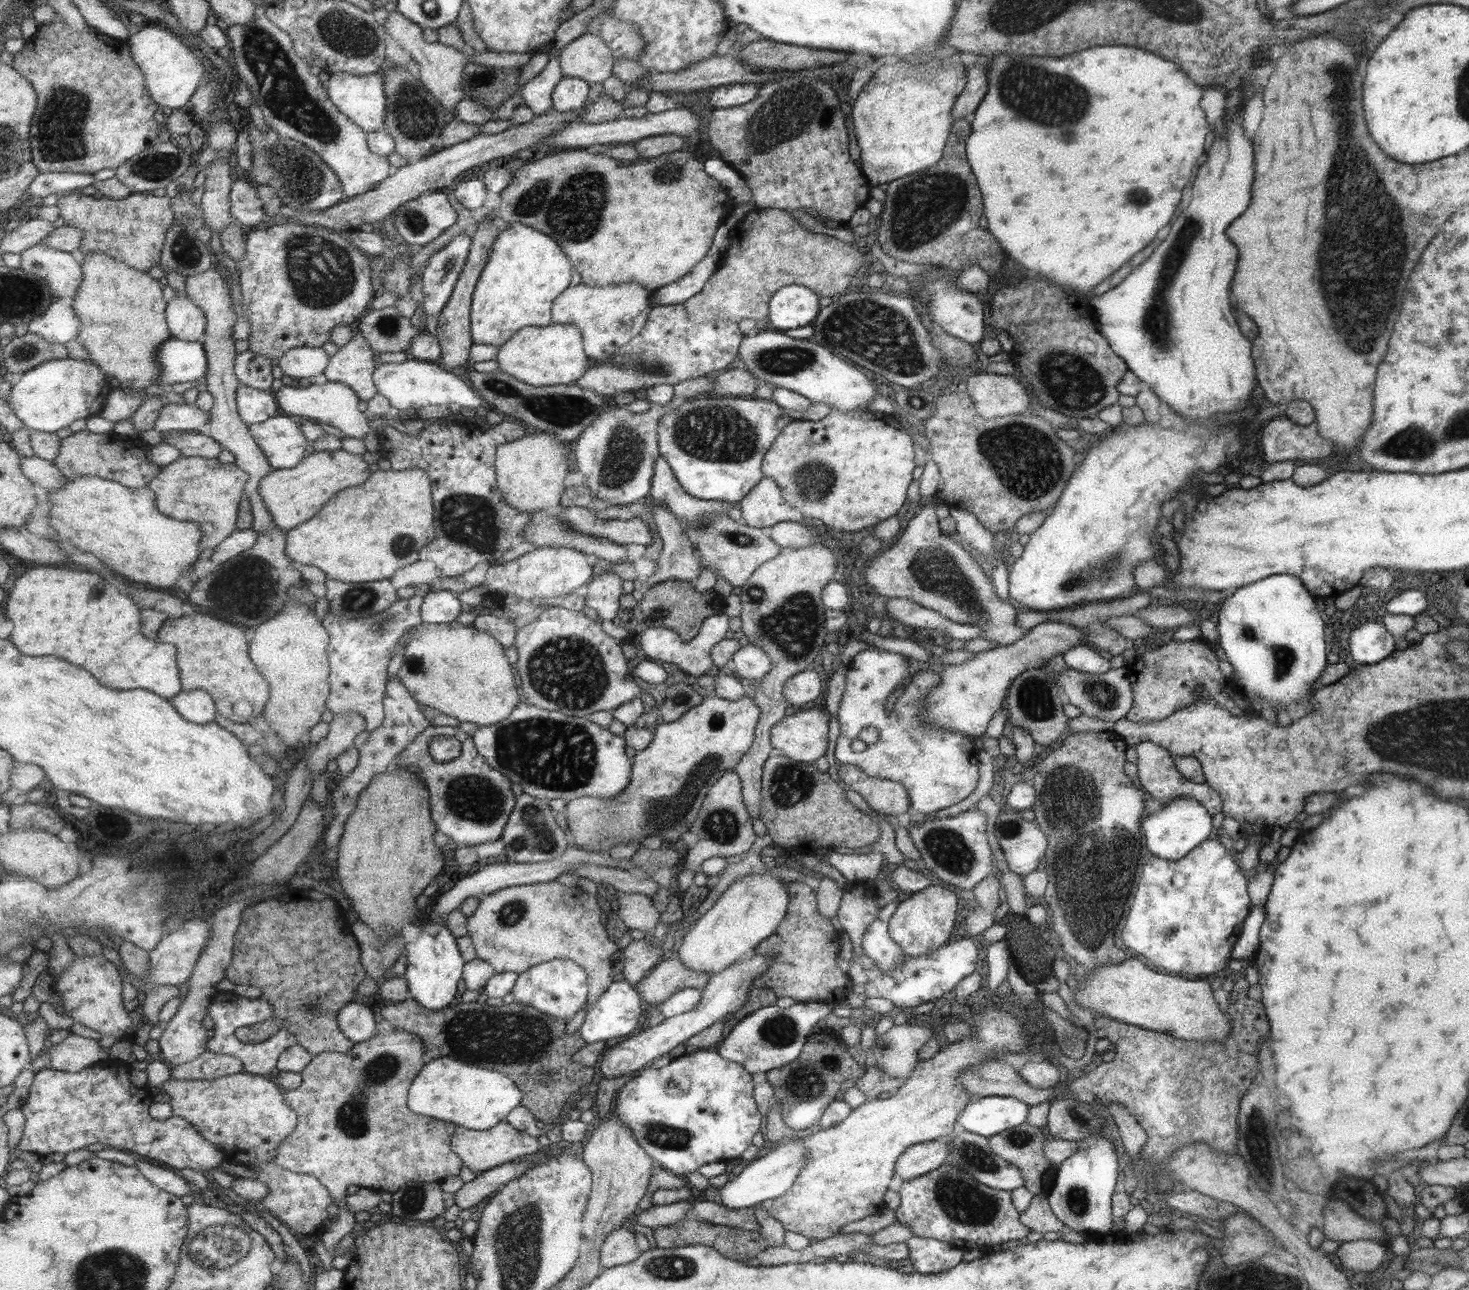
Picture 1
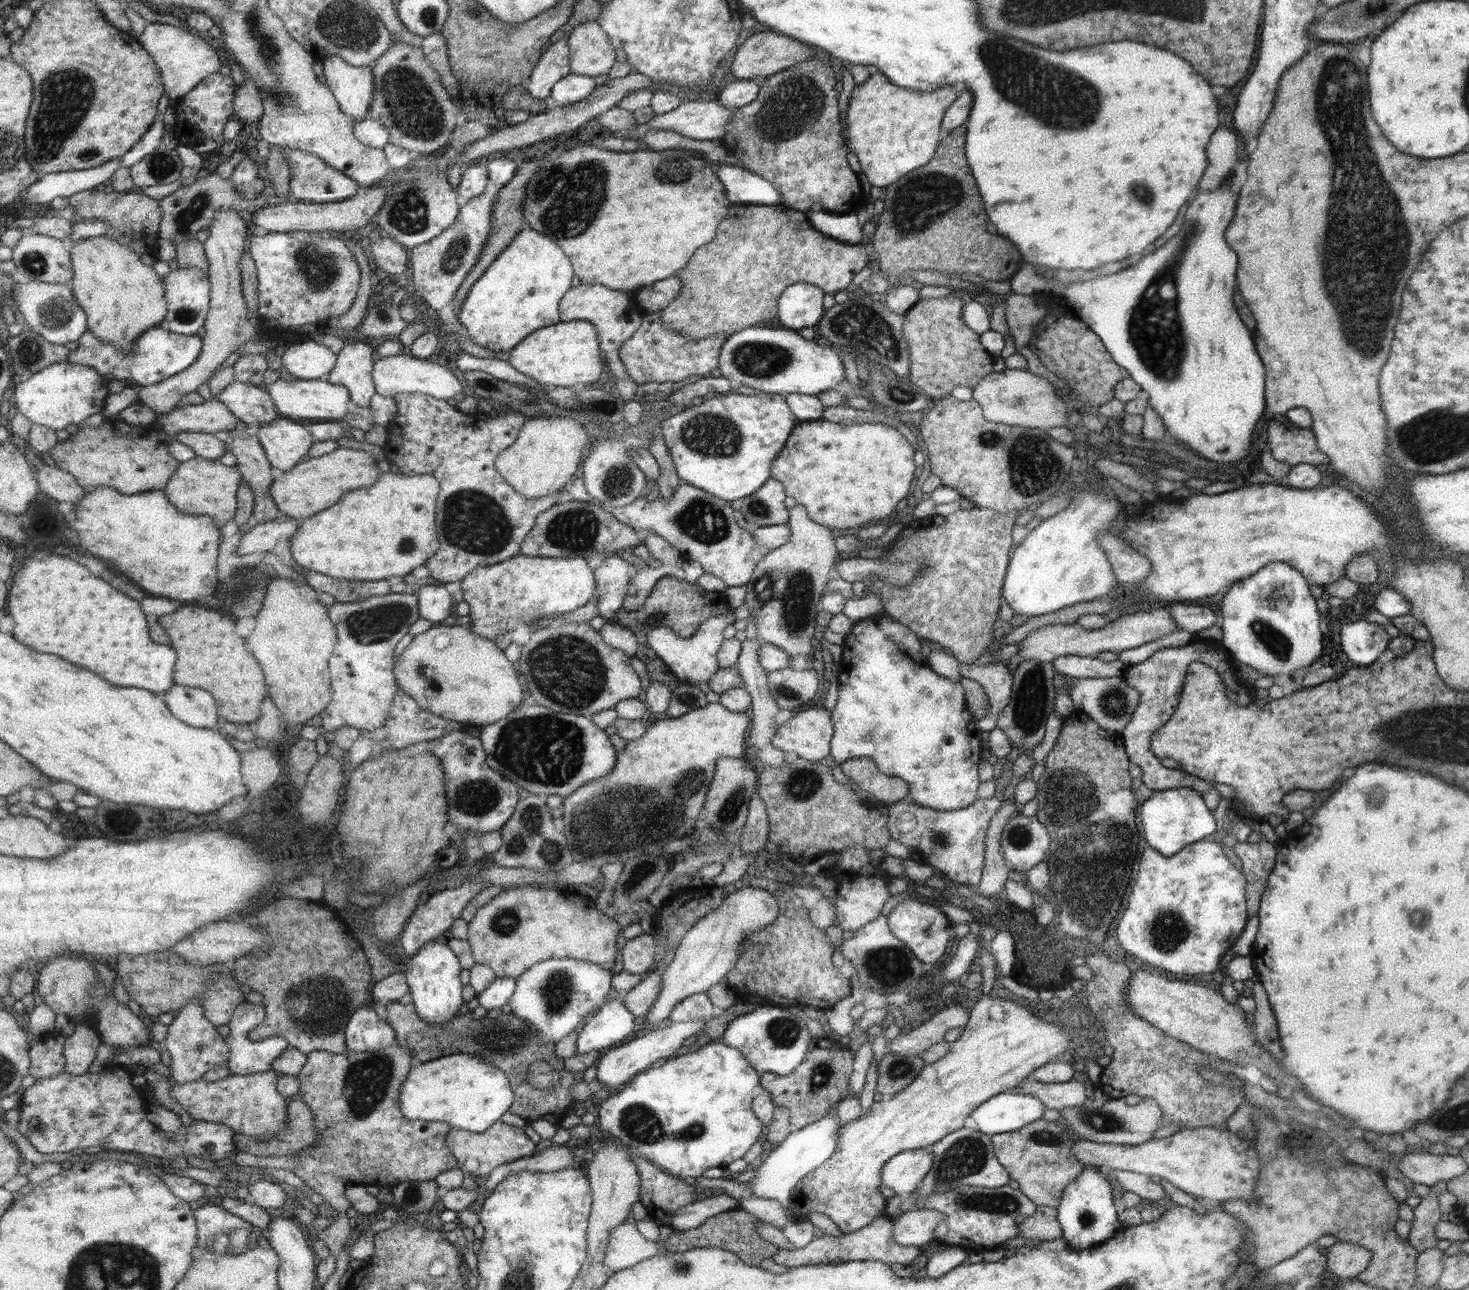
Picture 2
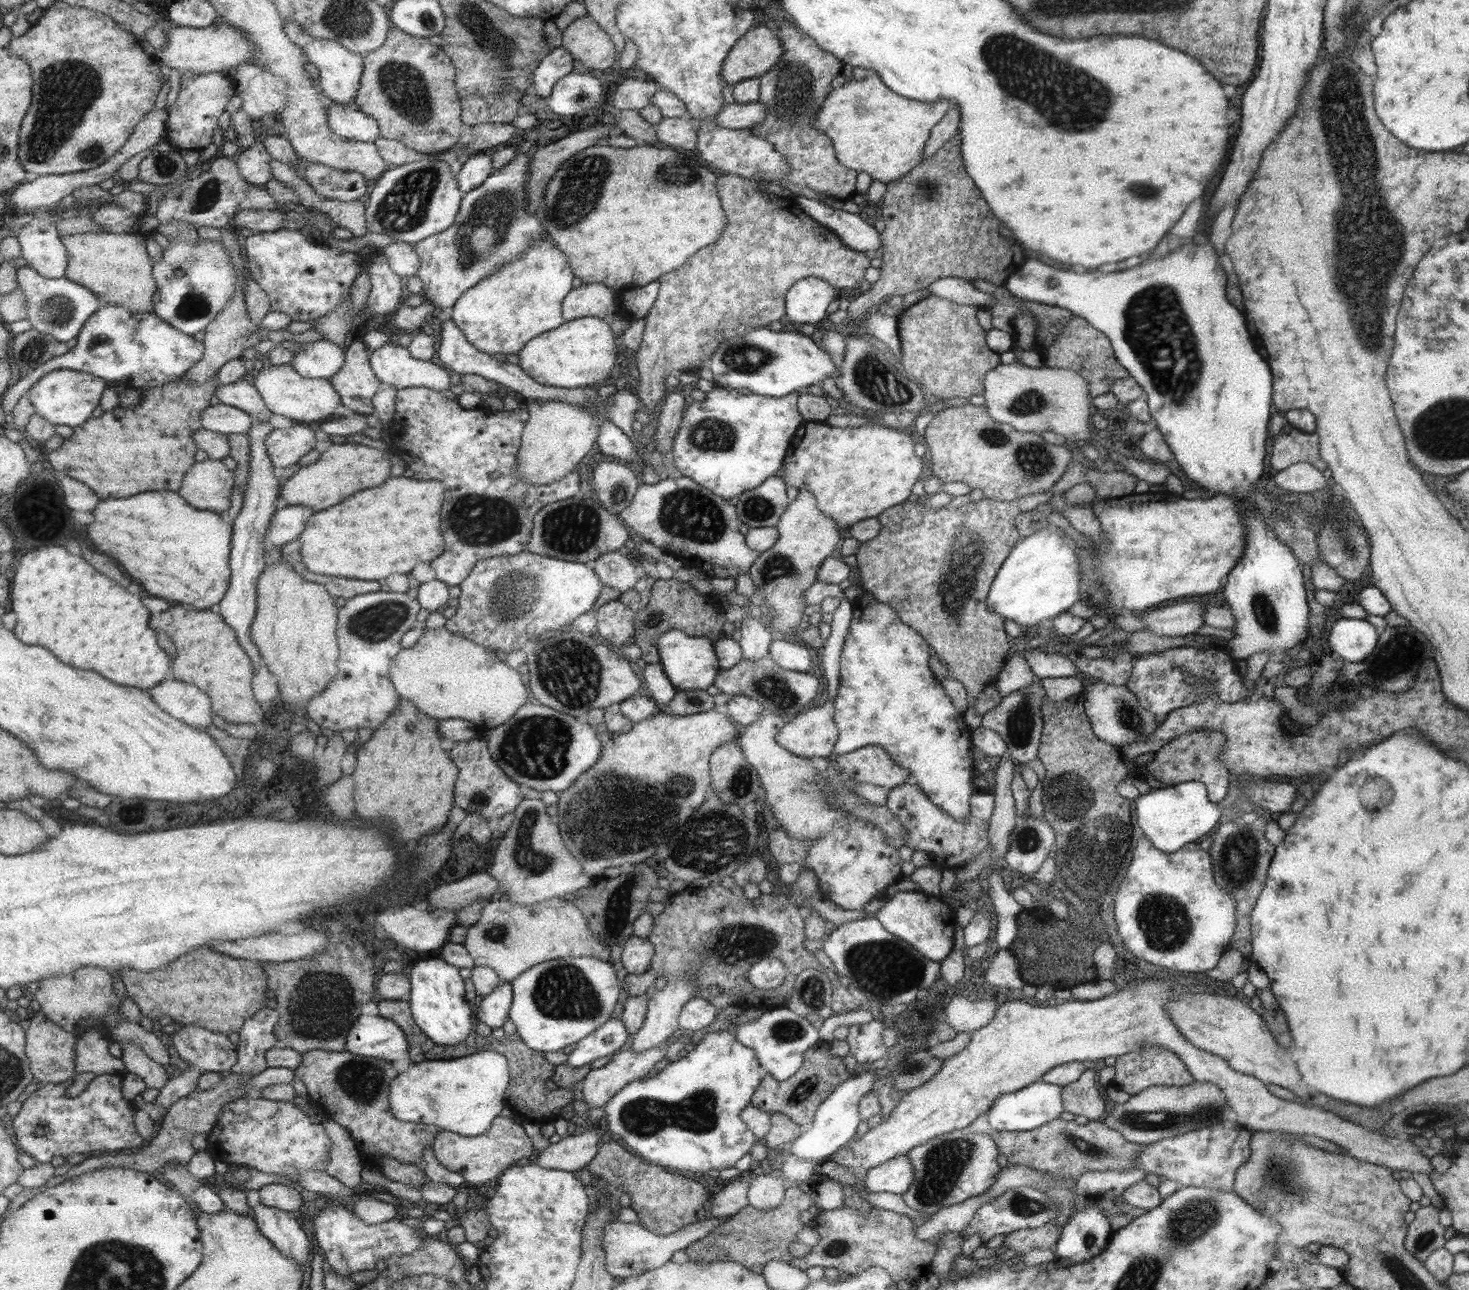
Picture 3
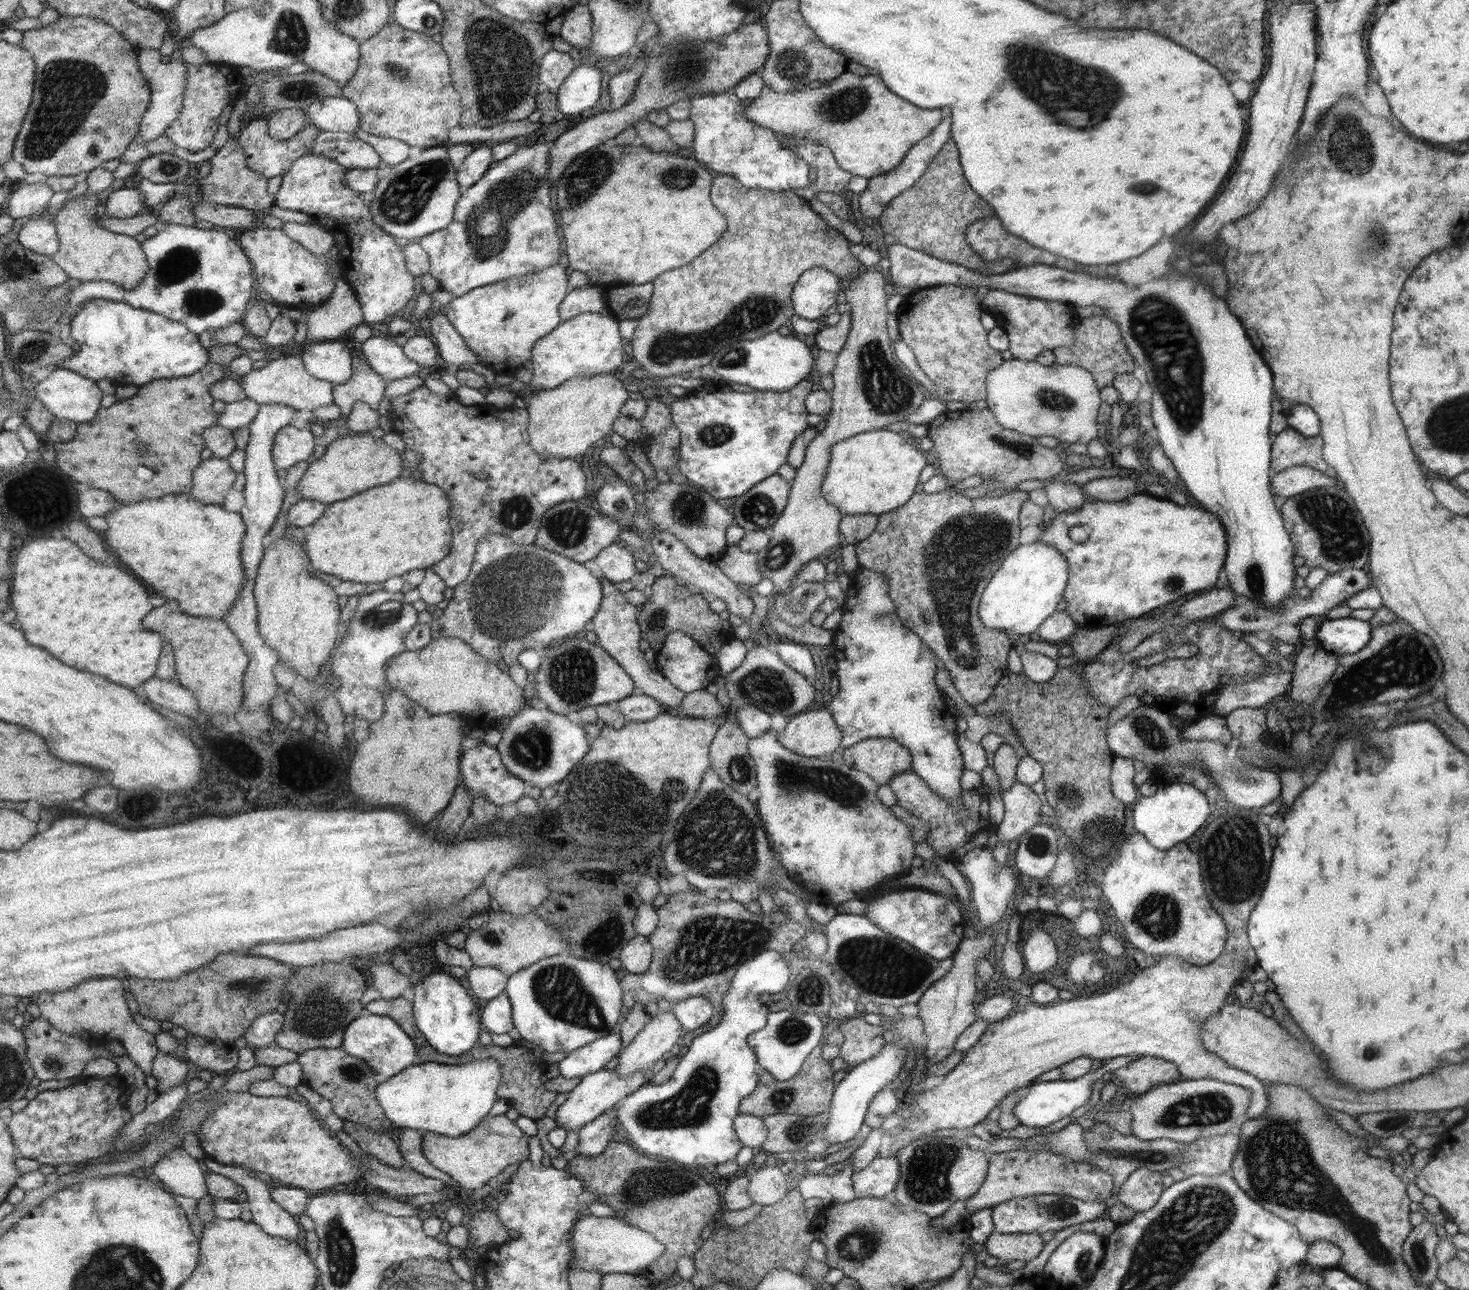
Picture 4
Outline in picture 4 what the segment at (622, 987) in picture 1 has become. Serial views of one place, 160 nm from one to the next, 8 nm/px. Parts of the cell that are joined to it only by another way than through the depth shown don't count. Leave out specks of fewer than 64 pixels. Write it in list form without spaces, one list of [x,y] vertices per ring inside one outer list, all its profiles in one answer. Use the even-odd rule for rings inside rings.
[[[617,1030],[605,1038],[600,1038],[576,1052],[568,1054],[559,1062],[560,1074],[565,1078],[577,1078],[599,1072],[623,1050],[622,1034]]]

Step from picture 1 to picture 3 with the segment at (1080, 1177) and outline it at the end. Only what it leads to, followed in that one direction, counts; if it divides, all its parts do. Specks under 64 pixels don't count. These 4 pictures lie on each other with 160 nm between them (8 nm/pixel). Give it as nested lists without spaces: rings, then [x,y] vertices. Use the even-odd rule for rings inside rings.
[[[1089,1204],[1069,1216],[1054,1245],[1053,1255],[1061,1268],[1073,1267],[1097,1257],[1110,1241],[1111,1228],[1097,1206]]]

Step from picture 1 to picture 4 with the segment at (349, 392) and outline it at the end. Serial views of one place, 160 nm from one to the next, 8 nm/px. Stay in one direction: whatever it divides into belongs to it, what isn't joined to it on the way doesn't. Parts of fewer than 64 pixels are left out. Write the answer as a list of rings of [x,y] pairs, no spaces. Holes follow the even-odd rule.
[[[280,357],[271,360],[267,367],[253,370],[240,378],[240,385],[245,389],[249,399],[255,399],[260,405],[288,404],[297,410],[315,412],[322,406],[329,406],[336,402],[334,398],[334,384],[314,378],[309,374],[301,357]]]

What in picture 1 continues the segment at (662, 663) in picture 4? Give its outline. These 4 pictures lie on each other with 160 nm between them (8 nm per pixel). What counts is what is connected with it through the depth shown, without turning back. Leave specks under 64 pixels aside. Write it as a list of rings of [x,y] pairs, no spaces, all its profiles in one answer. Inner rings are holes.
[[[721,612],[719,614],[708,616],[701,621],[698,633],[687,642],[683,642],[678,634],[671,628],[649,627],[642,633],[640,638],[640,646],[654,661],[669,662],[681,668],[687,676],[700,677],[713,672],[714,666],[709,656],[711,647],[724,639],[727,626],[729,626],[730,617]]]

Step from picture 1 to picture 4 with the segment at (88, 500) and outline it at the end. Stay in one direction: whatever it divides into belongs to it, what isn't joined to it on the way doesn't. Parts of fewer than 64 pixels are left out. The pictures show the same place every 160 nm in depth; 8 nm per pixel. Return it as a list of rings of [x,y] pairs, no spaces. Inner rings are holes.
[[[191,493],[168,494],[163,498],[122,504],[107,515],[111,530],[107,532],[109,546],[117,550],[125,564],[131,566],[159,594],[175,598],[189,616],[225,620],[237,599],[244,592],[248,574],[244,565],[244,540],[248,527],[240,513],[225,510],[222,505],[198,501]]]

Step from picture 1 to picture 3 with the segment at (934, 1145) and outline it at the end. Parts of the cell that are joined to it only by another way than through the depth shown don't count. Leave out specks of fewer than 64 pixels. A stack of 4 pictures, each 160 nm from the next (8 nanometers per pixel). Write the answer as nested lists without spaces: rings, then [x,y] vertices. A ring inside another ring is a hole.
[[[907,1155],[896,1156],[883,1165],[867,1169],[862,1179],[867,1192],[890,1192],[901,1196],[908,1190],[912,1179],[909,1159]]]

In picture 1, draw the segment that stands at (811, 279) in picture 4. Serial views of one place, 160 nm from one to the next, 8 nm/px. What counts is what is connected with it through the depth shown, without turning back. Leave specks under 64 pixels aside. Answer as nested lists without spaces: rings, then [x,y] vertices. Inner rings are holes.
[[[785,285],[773,294],[768,303],[770,324],[783,332],[807,326],[818,314],[817,296],[806,286]]]

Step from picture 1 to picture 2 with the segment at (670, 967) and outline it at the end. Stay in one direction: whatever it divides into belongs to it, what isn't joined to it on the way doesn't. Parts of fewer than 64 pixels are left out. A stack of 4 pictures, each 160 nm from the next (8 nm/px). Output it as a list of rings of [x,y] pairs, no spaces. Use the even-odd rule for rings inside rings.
[[[659,968],[653,969],[646,974],[641,981],[625,995],[625,1007],[627,1007],[635,1018],[647,1016],[653,1002],[657,1000],[658,988],[660,987]]]

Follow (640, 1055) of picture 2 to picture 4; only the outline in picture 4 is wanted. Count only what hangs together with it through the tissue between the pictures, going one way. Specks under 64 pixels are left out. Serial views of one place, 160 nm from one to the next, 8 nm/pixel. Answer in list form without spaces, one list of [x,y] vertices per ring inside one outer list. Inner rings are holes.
[[[616,1069],[600,1070],[593,1074],[588,1074],[582,1078],[581,1084],[576,1086],[573,1091],[568,1094],[566,1101],[558,1107],[556,1111],[555,1122],[557,1126],[565,1130],[580,1131],[585,1125],[598,1119],[605,1110],[615,1108],[618,1102],[621,1102],[629,1094],[633,1094],[637,1089],[645,1084],[645,1076],[642,1070],[631,1076],[623,1078],[618,1074]]]

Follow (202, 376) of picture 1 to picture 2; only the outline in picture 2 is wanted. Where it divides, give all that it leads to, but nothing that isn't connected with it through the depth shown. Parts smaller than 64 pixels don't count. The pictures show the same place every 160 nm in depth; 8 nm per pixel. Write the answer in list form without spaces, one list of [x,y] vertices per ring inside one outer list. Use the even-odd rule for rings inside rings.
[[[157,326],[141,333],[136,343],[132,344],[132,351],[127,354],[119,347],[102,341],[91,329],[87,329],[81,338],[77,339],[77,348],[69,351],[69,364],[89,366],[101,375],[113,375],[114,379],[132,386],[149,386],[163,382],[193,366],[200,358],[203,350],[203,338],[197,335],[179,334],[167,328]]]

